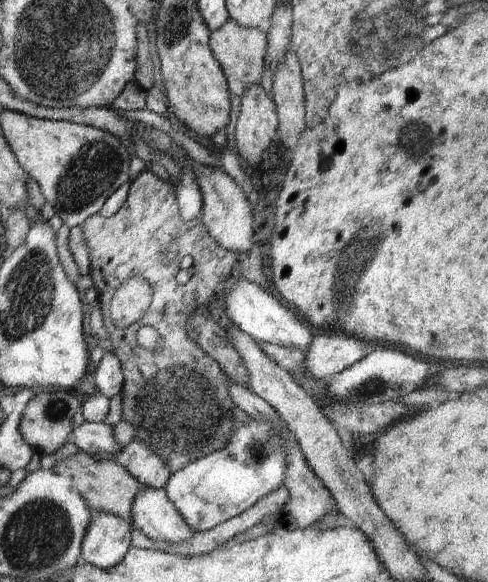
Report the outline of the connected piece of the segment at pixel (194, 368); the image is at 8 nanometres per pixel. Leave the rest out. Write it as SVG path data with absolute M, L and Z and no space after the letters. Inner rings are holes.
M137 168L136 178L130 183L124 206L110 217L103 217L100 213L87 218L82 224L83 238L90 250L90 271L93 286L97 292L97 299L102 309L103 324L110 334L108 340L112 342L112 353L120 360L124 384L122 388L122 421L130 422L136 430L133 440L150 448L154 456L166 462L170 474L186 468L190 462L204 458L216 450L228 446L228 440L234 430L232 410L235 404L230 398L228 384L230 379L223 373L218 363L200 348L197 341L188 337L190 316L204 311L207 304L221 288L226 278L236 273L239 255L220 246L212 238L204 226L203 218L195 218L184 222L180 216L177 203L177 186L168 180L161 180L152 172ZM172 242L178 242L178 254L174 260L168 260L168 248ZM184 255L193 258L196 268L194 278L186 284L178 284L176 274L180 270L180 262ZM140 276L147 280L152 288L153 302L144 314L142 322L158 330L162 344L156 352L150 352L137 343L138 329L119 329L111 321L110 305L113 294L128 278Z

